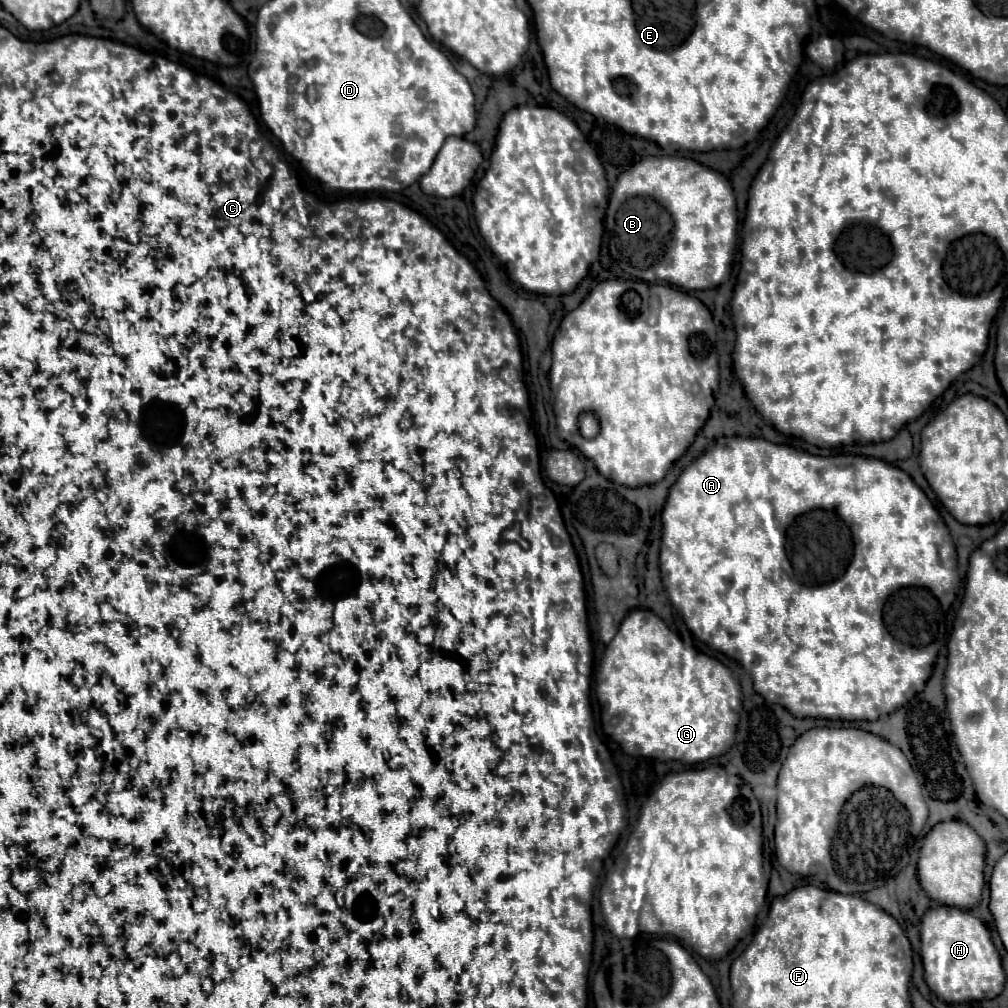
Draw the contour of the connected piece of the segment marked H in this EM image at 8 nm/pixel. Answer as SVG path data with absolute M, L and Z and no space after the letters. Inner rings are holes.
M936 906L922 916L920 956L924 962L924 980L930 990L944 1002L956 1004L966 1000L996 998L1006 982L1000 956L990 940L986 926L968 910Z

